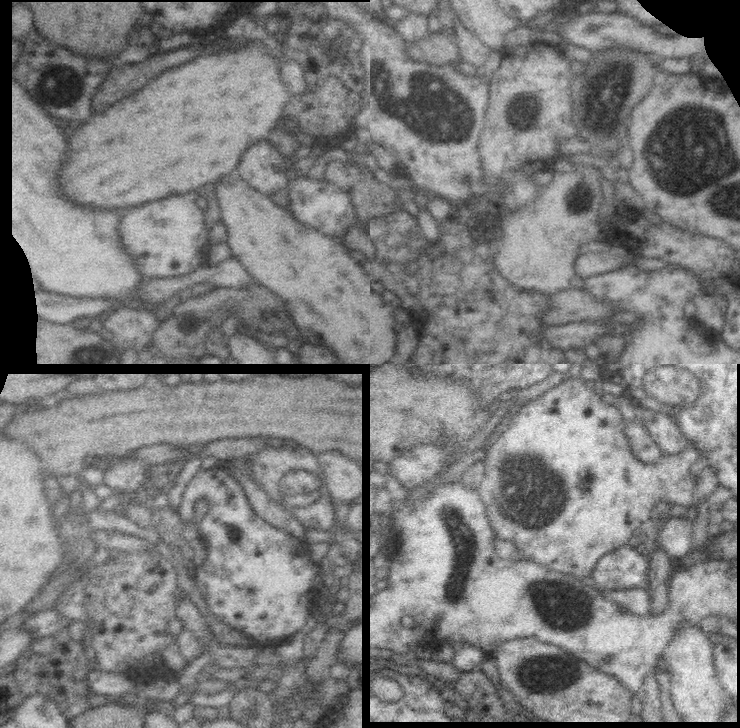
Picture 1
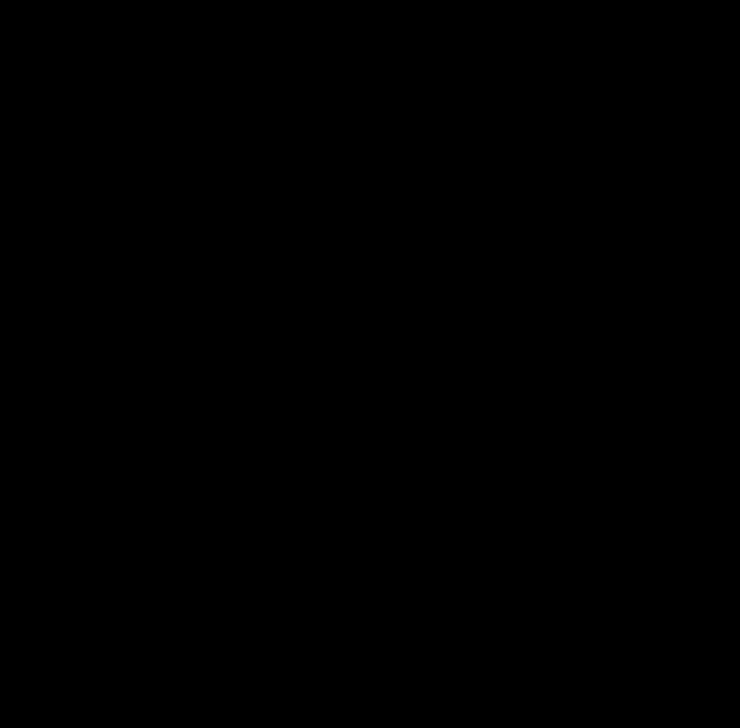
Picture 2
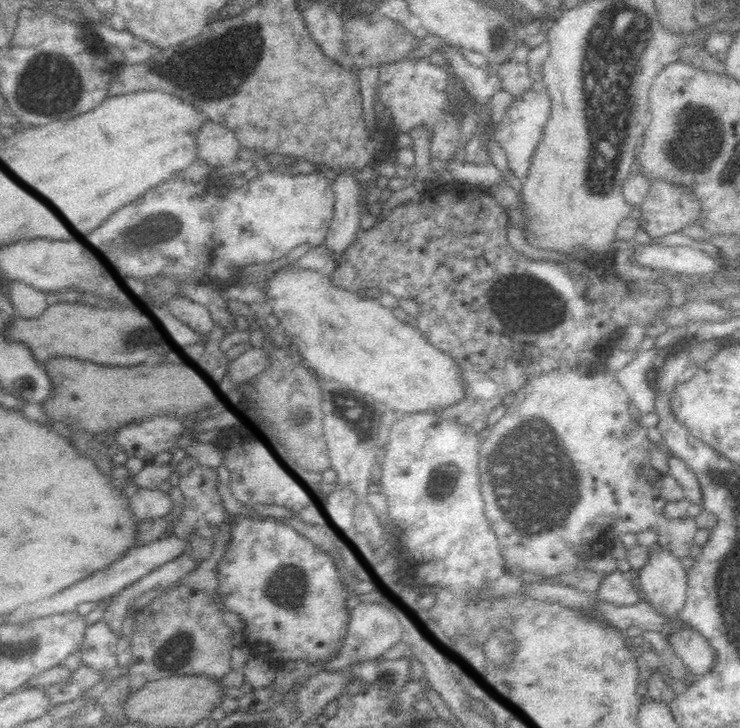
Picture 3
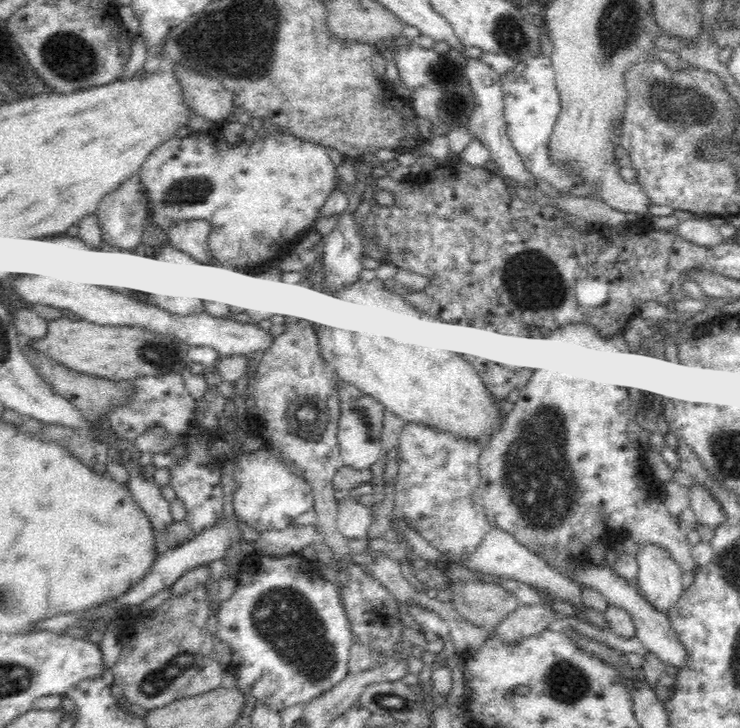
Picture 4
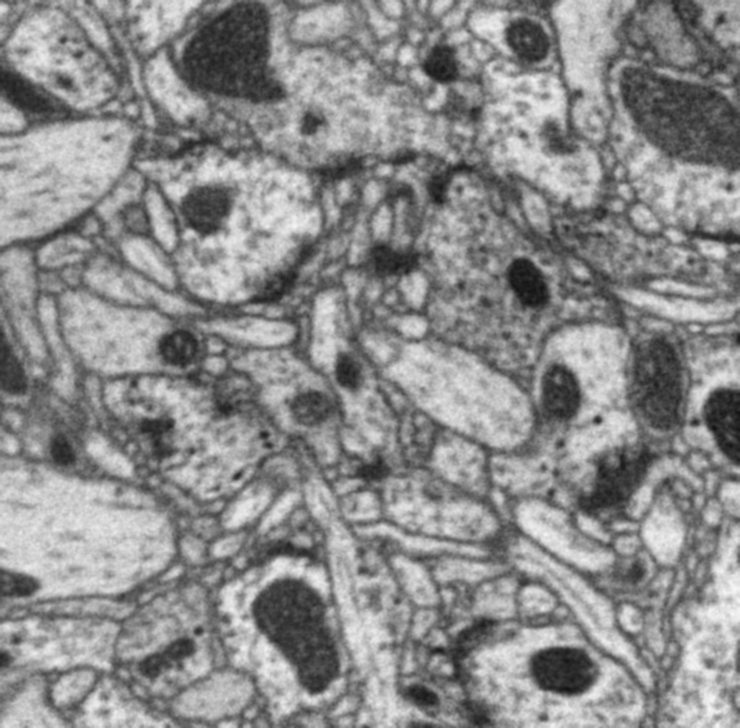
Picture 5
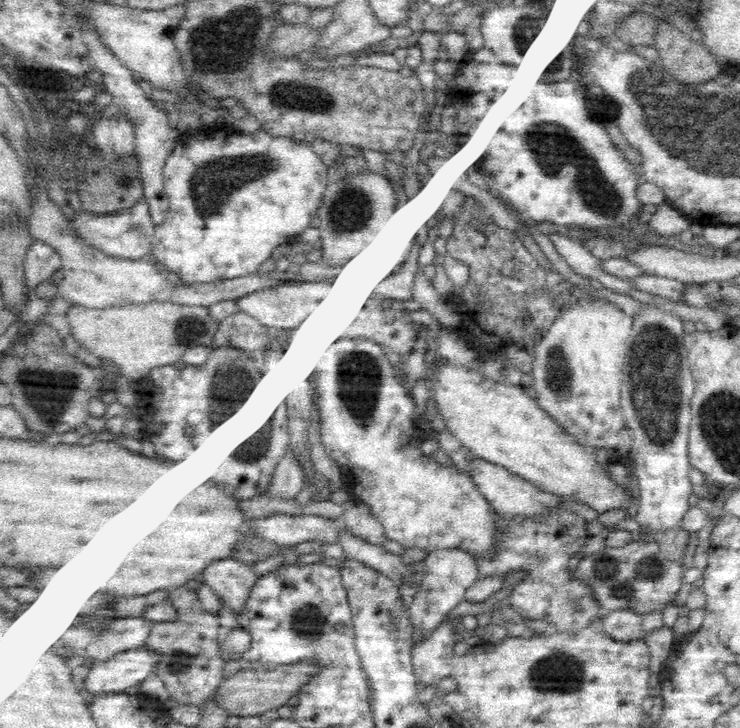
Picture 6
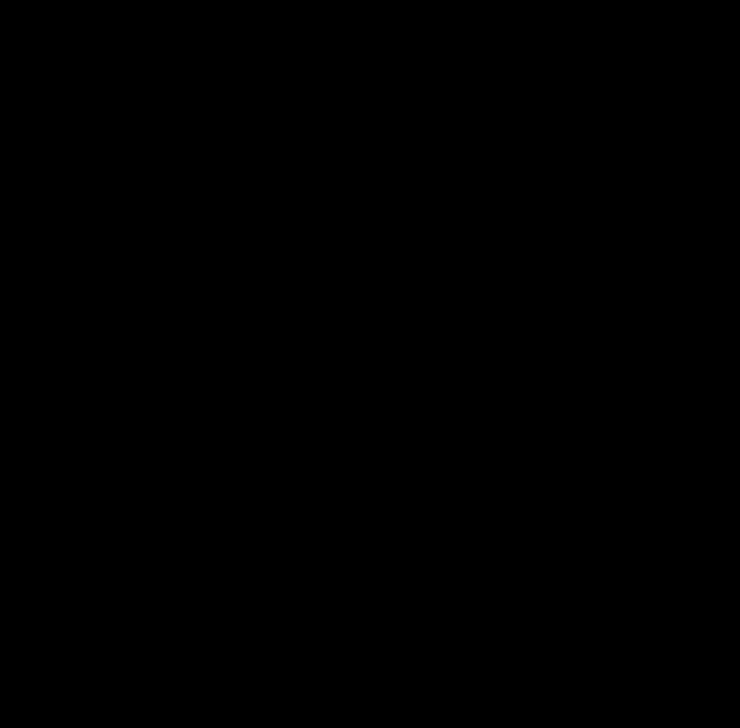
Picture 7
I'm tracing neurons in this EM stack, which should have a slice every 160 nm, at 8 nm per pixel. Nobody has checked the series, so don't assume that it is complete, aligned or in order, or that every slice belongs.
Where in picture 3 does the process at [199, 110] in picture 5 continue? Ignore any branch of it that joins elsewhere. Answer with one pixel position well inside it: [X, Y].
[217, 146]

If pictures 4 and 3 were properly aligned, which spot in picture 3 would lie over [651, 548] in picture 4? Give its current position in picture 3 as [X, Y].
[649, 533]

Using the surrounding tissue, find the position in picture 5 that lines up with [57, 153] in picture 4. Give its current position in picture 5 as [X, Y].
[54, 168]

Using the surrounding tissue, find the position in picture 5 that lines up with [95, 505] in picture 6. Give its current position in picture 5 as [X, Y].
[106, 532]

